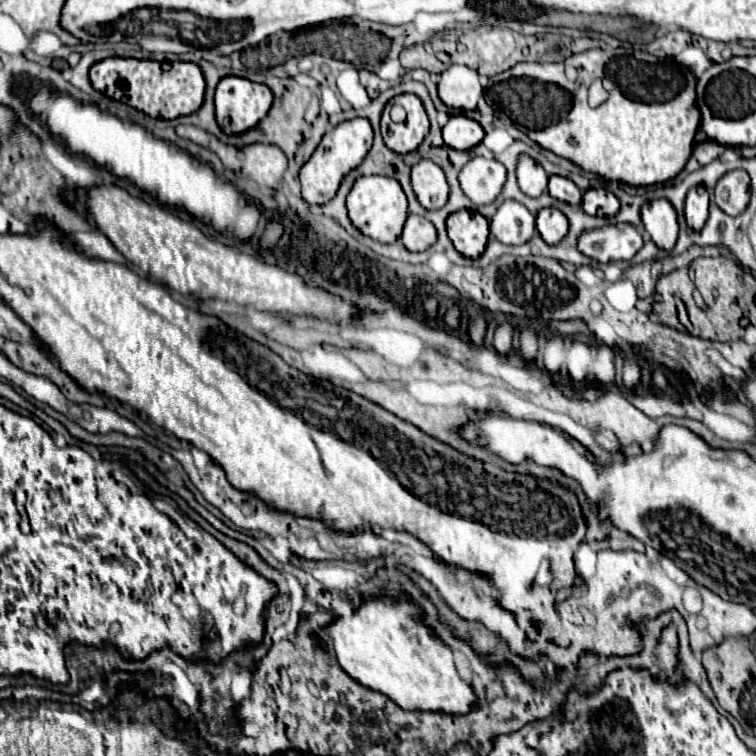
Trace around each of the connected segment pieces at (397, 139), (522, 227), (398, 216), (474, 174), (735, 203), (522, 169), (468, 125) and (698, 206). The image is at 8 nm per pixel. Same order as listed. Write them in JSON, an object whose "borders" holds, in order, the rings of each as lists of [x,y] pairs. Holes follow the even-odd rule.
{"borders":[[[[400,94],[400,96],[394,96],[386,104],[386,108],[382,112],[382,136],[390,150],[394,150],[398,154],[408,154],[408,152],[416,150],[422,144],[422,140],[426,138],[428,130],[430,130],[430,122],[428,122],[428,116],[426,116],[424,106],[418,96]],[[394,104],[400,104],[406,110],[406,114],[408,114],[406,122],[396,124],[390,120],[390,108]]],[[[506,200],[490,220],[490,232],[502,244],[526,244],[536,232],[536,218],[516,200]]],[[[362,176],[354,182],[350,194],[348,194],[348,216],[352,224],[372,240],[390,244],[400,238],[404,222],[406,222],[406,212],[408,212],[408,202],[402,186],[394,178],[386,176]]],[[[482,156],[472,158],[458,174],[464,194],[476,204],[492,204],[504,188],[506,168],[498,160]]],[[[744,170],[726,172],[714,192],[714,202],[730,216],[738,216],[750,202],[750,178]]],[[[528,156],[520,158],[516,176],[518,176],[520,190],[530,198],[538,198],[542,192],[548,190],[548,174],[544,172],[544,168],[538,162],[534,162]]],[[[462,114],[452,116],[448,124],[442,128],[444,142],[454,150],[470,150],[472,146],[480,144],[484,138],[484,130],[476,120],[470,120]]],[[[694,186],[688,192],[686,206],[684,206],[686,222],[688,222],[690,228],[700,230],[704,226],[704,222],[708,220],[708,206],[710,206],[710,194],[708,194],[708,190],[702,188],[702,186]]]]}

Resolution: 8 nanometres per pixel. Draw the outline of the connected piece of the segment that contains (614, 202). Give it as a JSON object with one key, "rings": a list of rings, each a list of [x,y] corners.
{"rings":[[[592,188],[584,192],[584,200],[582,206],[588,214],[592,216],[602,216],[602,218],[610,218],[620,210],[620,202],[612,192],[606,192],[604,188]]]}

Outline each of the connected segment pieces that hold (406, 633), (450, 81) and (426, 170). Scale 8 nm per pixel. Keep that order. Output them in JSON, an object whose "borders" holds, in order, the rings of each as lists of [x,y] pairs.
{"borders":[[[[398,596],[396,600],[370,598],[354,614],[334,620],[326,632],[332,640],[338,664],[356,682],[386,694],[404,710],[460,716],[468,714],[478,702],[474,688],[458,678],[450,648],[420,622],[420,608],[406,596]]],[[[452,64],[438,78],[438,96],[448,108],[476,110],[476,102],[482,98],[482,94],[484,88],[472,68]]],[[[420,160],[412,168],[412,188],[416,192],[418,202],[426,210],[438,210],[448,200],[448,182],[440,166],[436,166],[432,160]]]]}

